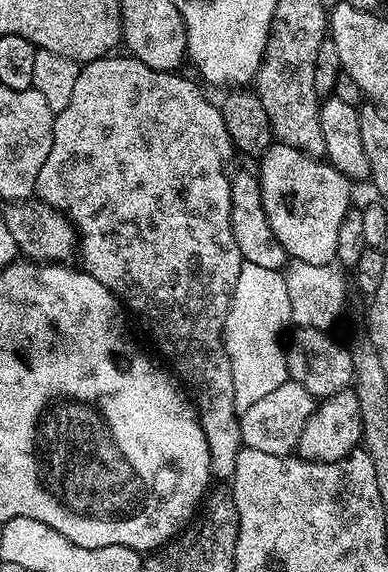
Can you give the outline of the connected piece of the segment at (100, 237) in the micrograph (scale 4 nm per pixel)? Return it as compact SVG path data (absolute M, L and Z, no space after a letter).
M107 55L95 61L85 62L79 68L68 107L64 107L64 111L60 111L54 118L52 151L48 151L48 159L44 159L44 167L40 167L40 175L36 175L34 197L54 209L62 210L70 218L70 223L80 238L80 257L82 253L83 261L81 264L84 266L85 272L92 274L100 283L104 283L104 287L108 287L108 291L112 291L119 302L124 303L129 312L131 309L146 324L146 329L150 332L155 347L174 364L175 370L173 369L173 372L175 374L178 372L182 376L183 382L181 381L181 384L192 394L198 422L204 431L204 439L208 439L210 472L215 478L226 477L226 479L230 479L234 475L236 455L244 448L238 426L240 414L233 405L232 372L229 367L228 355L222 345L222 328L224 327L225 316L228 315L230 297L233 295L233 288L236 287L243 262L240 247L236 247L236 235L232 235L232 219L230 218L232 211L231 174L226 173L230 160L236 157L236 150L222 118L221 108L215 103L213 105L206 98L205 91L207 92L207 90L197 80L194 80L195 82L189 81L188 78L181 77L183 74L178 71L172 73L156 71L152 67L140 63L140 59L129 55L118 56Z

